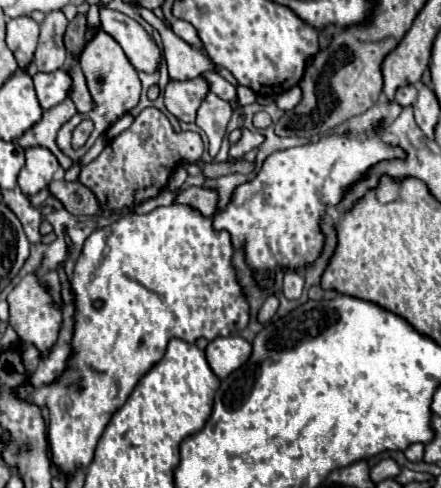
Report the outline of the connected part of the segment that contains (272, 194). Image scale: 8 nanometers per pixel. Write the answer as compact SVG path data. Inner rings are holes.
M332 135L332 137L320 139L318 143L278 151L264 161L264 167L258 171L258 175L252 181L240 185L234 191L232 203L224 211L216 213L214 229L226 229L232 235L234 247L240 247L242 243L246 245L248 263L254 269L258 269L260 285L268 287L270 279L264 277L264 269L268 273L280 267L294 269L318 257L318 253L322 251L322 243L324 243L324 235L320 233L320 217L326 205L336 205L344 197L344 189L352 181L364 177L370 165L382 159L394 159L394 157L402 157L402 149L382 143L378 135L372 135L364 141L358 141L354 137L344 137L344 135Z

